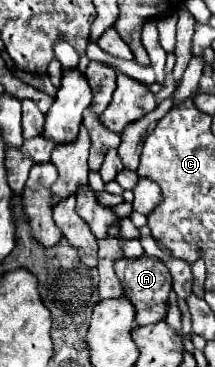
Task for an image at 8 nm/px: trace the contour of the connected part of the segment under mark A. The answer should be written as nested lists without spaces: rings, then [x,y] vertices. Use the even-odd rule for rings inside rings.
[[[139,256],[139,258],[119,258],[115,262],[115,270],[125,288],[125,296],[135,306],[137,324],[145,326],[161,322],[167,316],[167,298],[171,294],[171,282],[173,282],[173,276],[167,270],[167,266],[155,256]]]

